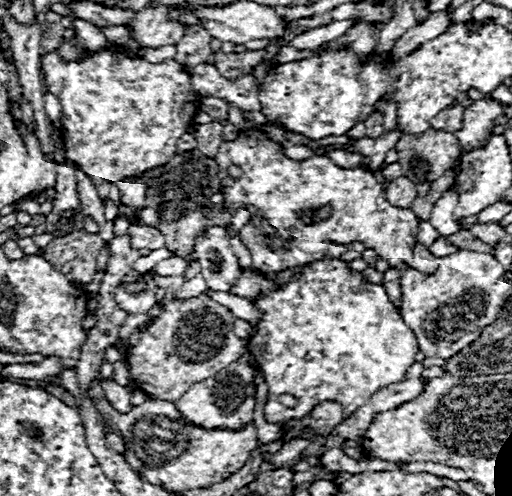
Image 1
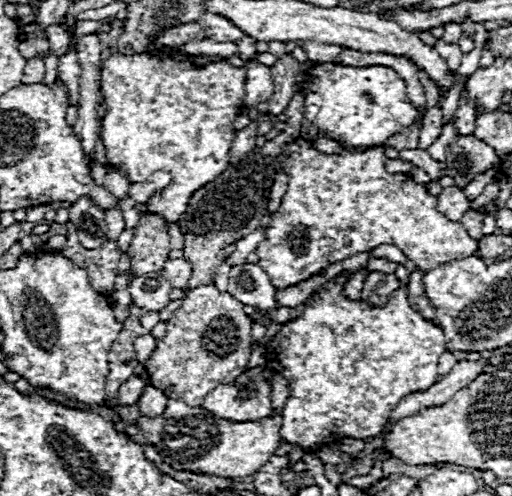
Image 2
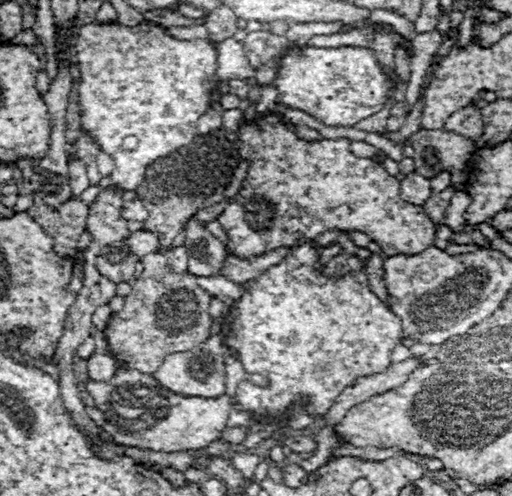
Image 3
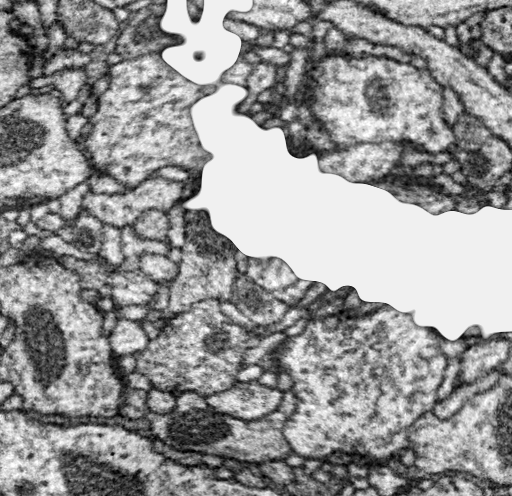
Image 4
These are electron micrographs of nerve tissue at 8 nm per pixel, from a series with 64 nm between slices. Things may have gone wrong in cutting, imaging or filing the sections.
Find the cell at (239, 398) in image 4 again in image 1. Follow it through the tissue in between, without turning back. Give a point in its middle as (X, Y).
(227, 399)

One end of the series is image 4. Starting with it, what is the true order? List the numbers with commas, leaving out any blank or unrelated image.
4, 2, 3, 1

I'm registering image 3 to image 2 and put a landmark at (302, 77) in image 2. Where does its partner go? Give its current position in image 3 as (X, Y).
(276, 57)

